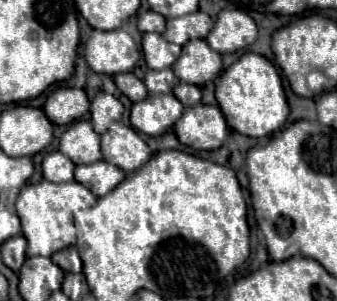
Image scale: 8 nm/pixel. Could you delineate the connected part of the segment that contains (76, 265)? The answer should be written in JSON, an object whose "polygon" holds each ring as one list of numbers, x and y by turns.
{"polygon":[[66,247,58,253,52,255,52,261,62,269,62,271,68,271,68,273,82,273,82,261,78,257,78,251,74,247]]}

